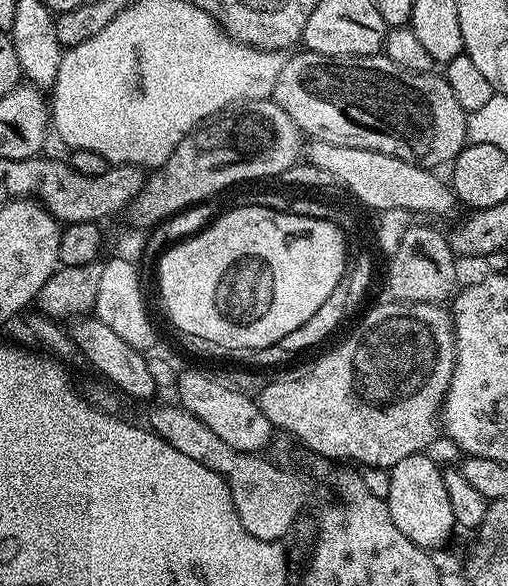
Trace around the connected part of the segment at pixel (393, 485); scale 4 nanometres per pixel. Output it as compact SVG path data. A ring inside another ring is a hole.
M425 453L406 455L402 463L398 463L387 474L388 493L386 500L390 519L394 519L394 527L410 539L418 547L429 551L436 548L457 528L454 511L450 508L450 498L446 496L444 469L435 465Z

